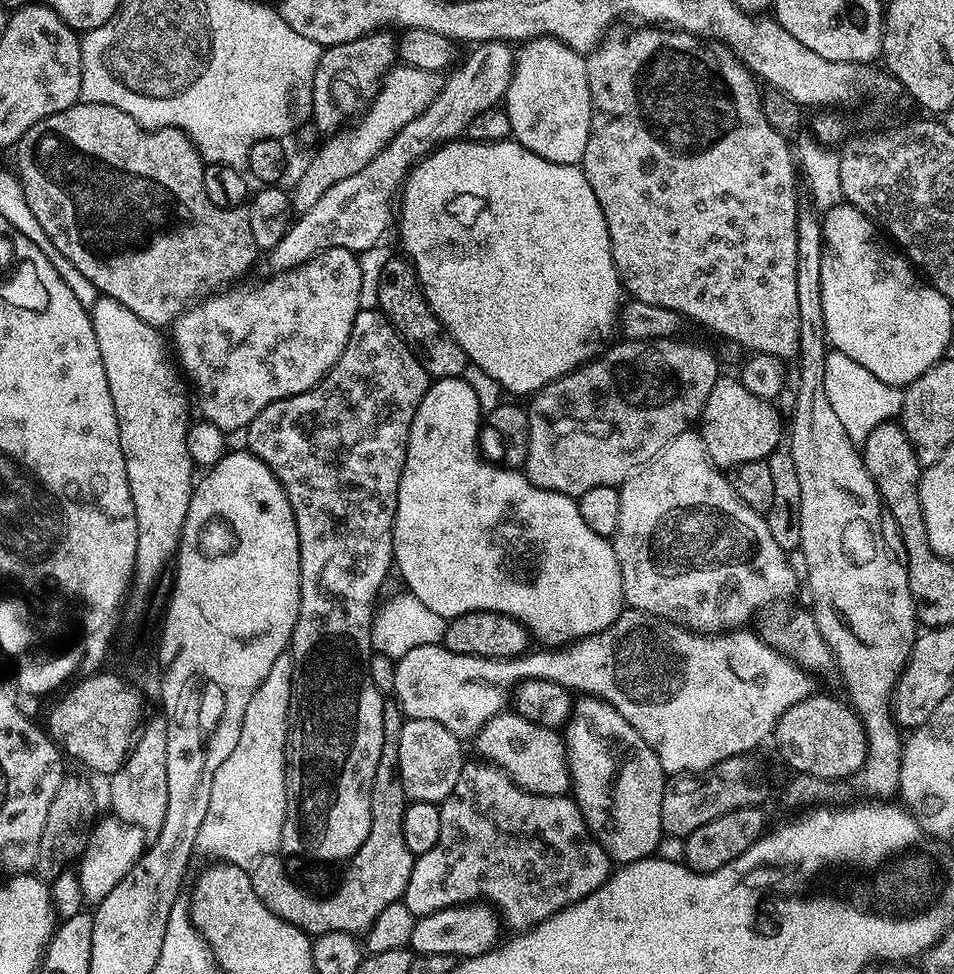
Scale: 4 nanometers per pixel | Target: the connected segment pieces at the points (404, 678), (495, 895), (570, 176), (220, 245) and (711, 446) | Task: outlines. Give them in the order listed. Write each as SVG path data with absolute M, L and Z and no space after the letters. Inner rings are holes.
M628 608L621 612L619 618L610 626L606 626L606 630L583 636L581 640L574 640L563 646L552 646L547 650L540 650L544 652L532 650L525 655L514 656L511 660L487 660L481 656L467 656L452 652L440 644L422 645L410 650L404 657L395 661L392 696L395 703L400 705L400 711L407 719L430 718L430 722L442 722L442 726L446 726L446 730L450 730L461 738L467 738L467 736L475 737L492 718L497 716L499 712L505 711L509 707L510 697L513 695L514 689L523 684L524 681L549 680L550 682L558 682L563 688L567 688L573 693L588 692L584 694L592 698L599 697L601 700L608 701L610 706L614 706L614 710L618 710L618 714L622 714L622 718L626 718L626 722L630 722L630 726L634 730L638 730L638 734L646 742L646 746L650 746L650 750L654 750L654 754L658 754L658 762L662 762L665 773L705 772L710 766L714 766L726 758L742 756L756 750L752 748L758 747L767 736L769 739L775 733L776 724L782 718L782 714L786 714L786 710L790 710L790 706L802 702L814 692L812 680L808 677L811 676L809 669L771 648L767 642L760 639L755 631L744 631L723 630L715 634L705 634L691 628L684 628L681 624L652 616L649 612L639 612L636 608Z
M469 759L462 766L462 774L458 774L458 782L454 782L454 790L439 805L440 817L442 818L442 830L438 830L438 842L426 854L415 857L410 874L410 882L406 886L402 897L402 903L415 914L417 918L429 916L431 912L437 912L443 908L455 908L461 904L471 904L477 898L487 902L498 913L499 919L509 924L512 930L531 930L544 920L550 919L554 914L558 914L562 909L568 908L571 904L577 904L582 898L594 894L602 885L610 879L614 864L608 855L608 851L596 841L588 828L588 823L584 821L584 815L580 812L580 807L576 805L575 799L563 796L539 796L533 792L528 792L525 788L520 788L513 782L512 777L504 769L497 767L491 762L483 759Z
M467 138L449 140L413 164L402 185L402 199L398 204L398 224L399 220L400 244L405 252L403 255L420 279L420 289L424 291L430 310L436 315L442 327L452 335L454 342L462 346L469 361L496 379L505 393L539 392L552 380L565 376L580 364L593 359L601 347L600 332L613 331L616 314L622 303L622 285L616 274L616 263L612 260L612 243L602 214L602 206L598 206L598 198L594 198L590 182L586 182L583 167L550 162L526 150L512 138L489 144Z
M77 102L66 110L42 118L42 122L30 126L30 130L26 130L26 134L22 134L22 138L14 145L14 152L16 152L14 172L20 181L21 188L24 189L26 206L30 206L34 218L38 218L38 226L42 226L44 233L50 237L50 242L54 242L54 246L58 246L58 250L62 250L62 254L66 258L70 258L70 262L74 262L74 266L78 266L79 272L96 287L97 293L100 296L109 296L122 302L122 306L126 306L126 310L134 310L134 314L138 314L138 318L142 318L142 322L163 329L164 324L171 325L177 318L183 316L197 297L204 298L209 294L216 294L227 289L224 287L234 283L255 262L258 249L254 242L254 234L250 230L247 207L219 208L206 200L201 165L196 163L197 165L192 164L189 168L184 164L176 165L172 161L171 150L166 145L160 144L160 136L159 131L141 128L138 122L134 122L134 118L130 118L130 114L122 114L122 110L118 110L114 106ZM50 158L52 160L56 158L56 184L52 184L48 180L48 176L44 174L44 162Z
M721 375L714 390L710 390L710 398L706 398L706 406L698 421L698 431L704 439L704 449L707 450L712 463L721 470L735 470L739 464L765 459L775 448L781 447L780 416L776 413L776 406L773 401L750 394L750 390L746 390L746 386L742 386L742 382L735 375Z

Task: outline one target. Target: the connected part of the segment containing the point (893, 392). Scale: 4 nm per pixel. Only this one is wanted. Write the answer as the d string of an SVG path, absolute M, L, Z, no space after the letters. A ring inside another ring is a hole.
M835 350L829 351L826 358L824 381L830 406L834 406L834 414L838 414L838 422L842 422L842 430L853 442L863 442L870 434L870 430L899 417L904 405L904 393L899 387L874 378L874 374L866 370L866 366L858 366L854 358L846 358L846 354Z

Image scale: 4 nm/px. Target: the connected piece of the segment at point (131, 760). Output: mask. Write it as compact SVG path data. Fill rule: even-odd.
M160 714L147 720L148 717L143 721L123 766L117 772L111 773L109 780L112 781L108 784L108 800L112 803L111 811L120 820L138 826L149 837L155 838L158 830L162 830L162 822L166 819L166 734L168 733L168 721Z

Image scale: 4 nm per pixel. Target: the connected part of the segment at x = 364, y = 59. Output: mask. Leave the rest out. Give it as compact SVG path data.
M375 30L366 36L354 38L354 42L342 42L324 48L312 79L311 123L320 134L332 134L351 116L359 117L375 99L384 77L398 60L398 40L388 30Z

